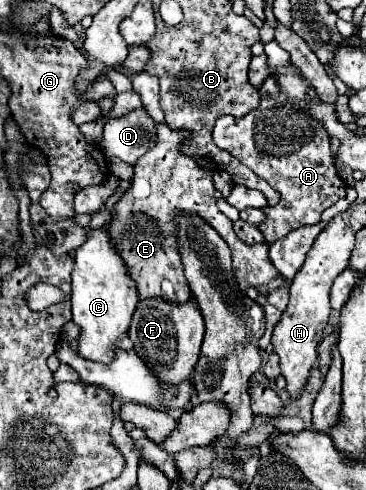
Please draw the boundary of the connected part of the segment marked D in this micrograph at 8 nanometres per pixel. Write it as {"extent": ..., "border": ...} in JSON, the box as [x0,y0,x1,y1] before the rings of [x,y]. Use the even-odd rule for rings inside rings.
{"extent":[101,108,157,166],"border":[[[137,108],[105,122],[101,148],[105,156],[121,158],[133,166],[149,148],[153,148],[157,138],[155,132],[153,118],[143,108]]]}

